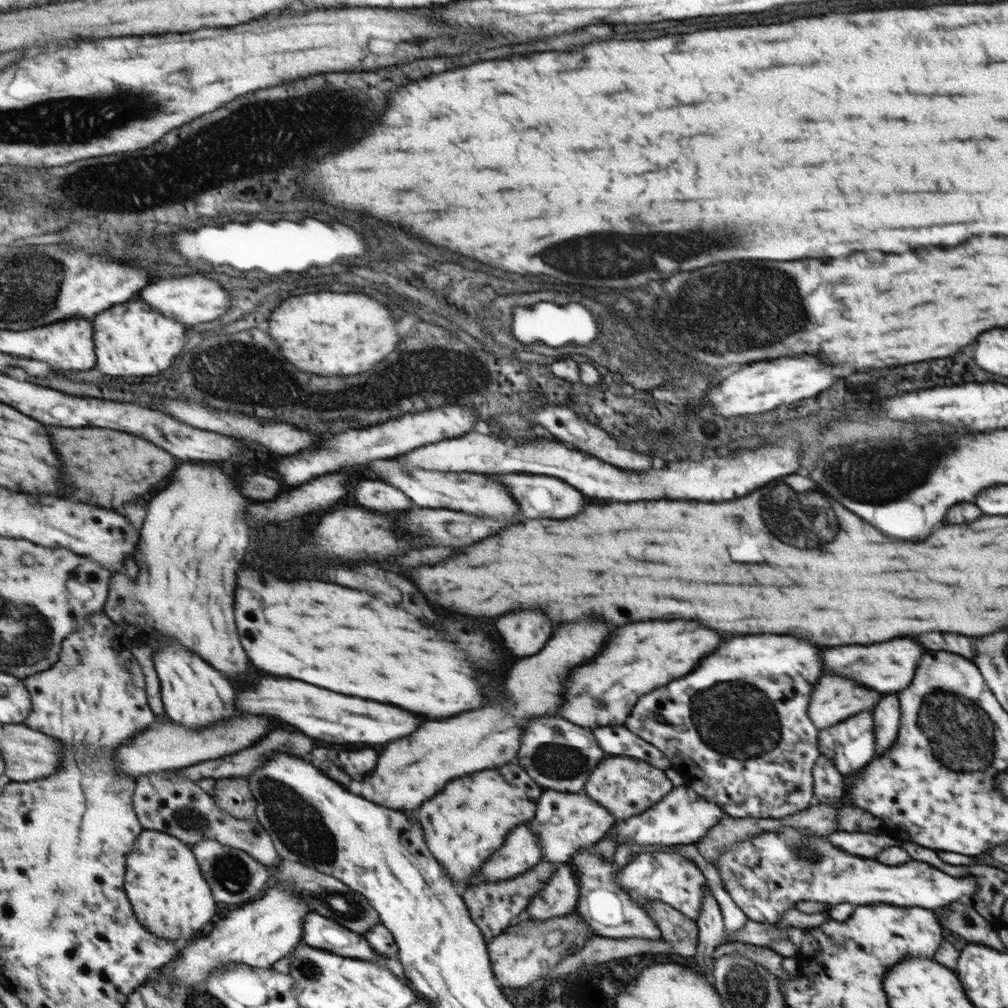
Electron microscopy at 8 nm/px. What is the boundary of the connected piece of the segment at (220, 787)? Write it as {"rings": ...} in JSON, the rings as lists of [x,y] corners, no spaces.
{"rings":[[[245,777],[216,779],[216,803],[239,819],[257,817],[257,798]]]}

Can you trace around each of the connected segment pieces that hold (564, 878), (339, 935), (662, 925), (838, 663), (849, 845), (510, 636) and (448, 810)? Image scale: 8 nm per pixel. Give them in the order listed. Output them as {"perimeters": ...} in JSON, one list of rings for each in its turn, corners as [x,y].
{"perimeters":[[[[559,863],[549,882],[525,907],[524,912],[516,916],[513,923],[525,922],[529,918],[549,920],[549,918],[565,916],[573,912],[577,895],[579,895],[579,882],[573,866]]],[[[315,912],[305,916],[304,936],[302,938],[307,945],[315,948],[338,953],[344,957],[381,964],[391,973],[397,972],[395,976],[406,982],[403,968],[396,957],[381,959],[360,934],[351,932],[349,928],[329,917]]],[[[651,900],[649,904],[643,904],[641,908],[656,922],[662,939],[669,942],[671,946],[671,953],[681,958],[695,955],[698,928],[691,919],[659,900]]],[[[895,638],[873,646],[841,646],[841,648],[827,648],[823,656],[825,672],[845,674],[849,679],[855,679],[857,684],[867,689],[873,689],[881,694],[895,694],[903,690],[915,678],[919,656],[925,650],[921,644],[907,640],[907,638]]],[[[833,831],[827,836],[829,844],[844,849],[853,856],[863,856],[873,859],[887,846],[900,846],[901,842],[885,831],[878,834],[863,832]]],[[[517,610],[495,620],[495,630],[501,632],[505,648],[513,656],[531,656],[551,636],[551,620],[539,610]]],[[[505,764],[505,768],[499,770],[475,772],[451,780],[449,784],[445,784],[443,792],[438,791],[414,811],[414,819],[422,827],[424,840],[431,856],[437,860],[437,864],[445,873],[449,872],[452,880],[469,880],[471,876],[475,876],[483,864],[507,841],[507,836],[512,832],[513,827],[521,826],[535,818],[536,807],[539,806],[539,798],[544,791],[541,786],[519,766]]]]}

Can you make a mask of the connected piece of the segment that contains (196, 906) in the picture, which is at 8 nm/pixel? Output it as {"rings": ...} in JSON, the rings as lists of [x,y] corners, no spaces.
{"rings":[[[147,830],[136,840],[136,846],[128,856],[128,871],[125,879],[125,890],[136,909],[136,915],[149,931],[165,939],[189,939],[199,931],[207,931],[219,918],[212,885],[205,879],[204,871],[191,845],[179,840],[171,833]]]}

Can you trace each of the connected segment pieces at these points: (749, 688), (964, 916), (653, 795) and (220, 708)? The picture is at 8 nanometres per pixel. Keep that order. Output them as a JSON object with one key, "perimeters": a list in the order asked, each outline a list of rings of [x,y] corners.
{"perimeters":[[[[753,634],[731,638],[681,680],[673,680],[673,684],[643,696],[623,726],[662,752],[670,767],[684,778],[683,785],[719,804],[725,815],[779,819],[804,811],[812,805],[812,768],[820,754],[819,730],[808,716],[808,704],[809,694],[823,674],[821,652],[821,646],[795,636]]],[[[954,900],[949,903],[949,913],[941,917],[941,927],[955,932],[967,943],[979,943],[1005,953],[998,937],[999,931],[992,922],[983,918],[966,900]]],[[[609,755],[596,765],[592,774],[588,775],[583,792],[597,801],[601,807],[608,809],[618,822],[656,806],[672,787],[661,769],[627,755]]],[[[163,636],[161,644],[161,650],[153,654],[153,662],[161,680],[167,719],[187,728],[201,730],[225,722],[231,716],[245,714],[233,706],[233,700],[237,696],[235,688],[221,672],[217,672],[217,668],[213,668],[209,662],[205,662],[201,656],[197,656],[177,640],[167,640]]]]}

